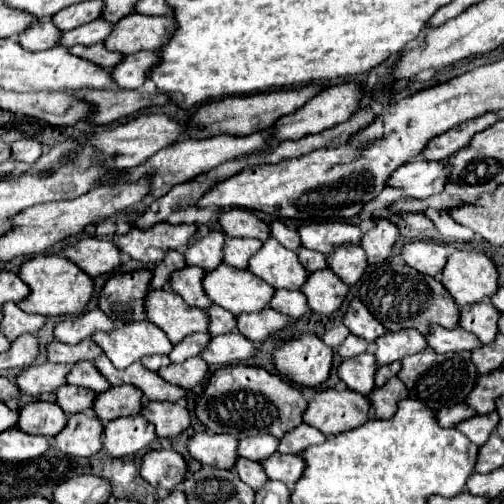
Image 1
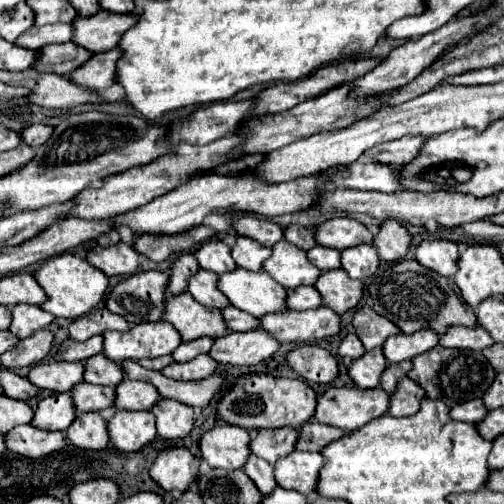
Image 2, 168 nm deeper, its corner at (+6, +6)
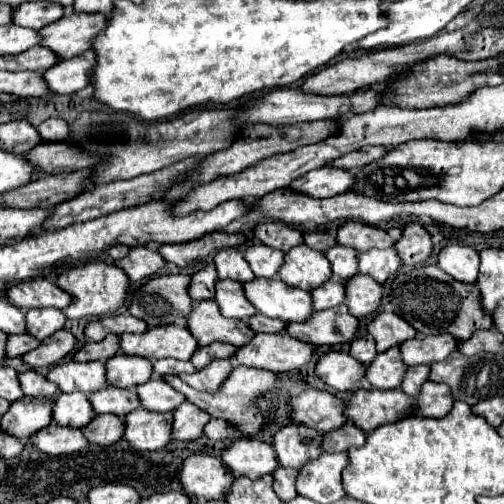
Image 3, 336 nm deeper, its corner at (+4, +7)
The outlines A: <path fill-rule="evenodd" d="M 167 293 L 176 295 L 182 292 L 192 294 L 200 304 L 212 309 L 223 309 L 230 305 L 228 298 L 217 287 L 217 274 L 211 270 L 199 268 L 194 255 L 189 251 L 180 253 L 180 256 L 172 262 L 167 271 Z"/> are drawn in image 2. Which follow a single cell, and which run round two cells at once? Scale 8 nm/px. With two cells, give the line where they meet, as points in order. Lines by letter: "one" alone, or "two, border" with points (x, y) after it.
A: two, border (199, 268), (187, 279), (184, 287), (185, 290)

